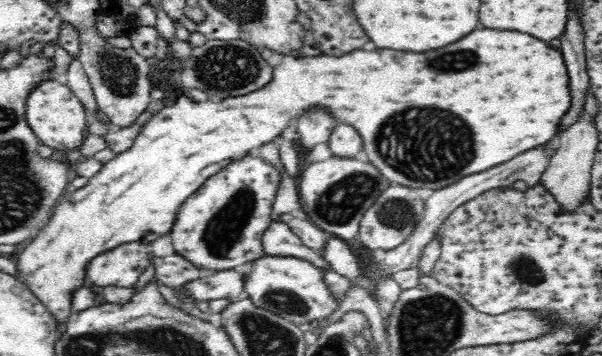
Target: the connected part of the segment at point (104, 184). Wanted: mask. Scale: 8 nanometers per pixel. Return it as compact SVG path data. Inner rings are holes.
M484 27L484 29L474 29L472 33L468 33L468 37L460 39L454 45L448 45L444 49L436 49L436 51L430 51L430 53L396 53L396 51L390 51L390 49L367 51L360 48L340 57L324 54L320 56L301 56L298 53L294 55L286 54L282 57L281 63L274 67L272 83L268 83L260 91L240 95L240 97L228 97L219 102L211 100L198 102L190 99L188 95L180 96L174 105L165 106L161 111L155 113L133 139L132 145L124 151L116 153L116 157L110 159L108 163L104 163L96 175L87 179L88 183L84 187L80 187L80 189L70 187L60 197L60 200L56 201L47 225L44 225L44 228L36 233L32 243L28 247L24 247L22 253L18 255L18 259L16 259L17 278L28 288L28 292L32 293L32 296L48 310L49 315L54 317L53 322L55 327L58 327L56 330L57 337L61 335L60 325L64 325L73 312L73 294L84 285L87 278L86 267L88 265L86 263L90 263L99 253L110 251L120 244L130 243L131 241L150 244L151 241L164 234L168 235L175 223L178 208L204 184L204 181L208 180L208 177L216 175L230 161L242 157L246 152L272 142L284 129L289 127L292 118L298 117L304 109L318 104L326 106L337 121L348 122L360 131L359 134L362 135L363 141L362 155L366 155L368 160L377 169L380 169L380 172L388 180L408 188L438 190L457 183L462 177L481 173L484 169L491 169L498 163L508 161L510 157L522 153L522 151L528 151L528 149L538 147L538 145L546 145L548 141L558 137L562 117L572 107L572 87L570 87L570 75L568 75L561 50L558 51L558 49L550 47L546 41L532 37L528 33L518 33L518 31L508 31L508 29L500 31L500 29L486 29Z

